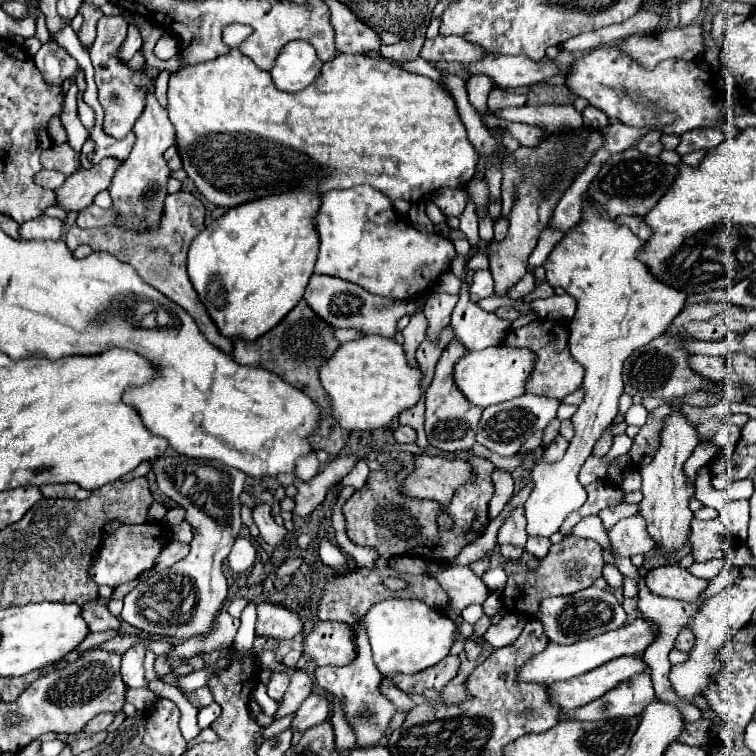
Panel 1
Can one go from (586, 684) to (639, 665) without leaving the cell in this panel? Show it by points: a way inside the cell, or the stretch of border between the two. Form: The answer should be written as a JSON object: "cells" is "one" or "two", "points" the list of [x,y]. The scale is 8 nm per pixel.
{"cells":"one","points":[[611,679]]}

